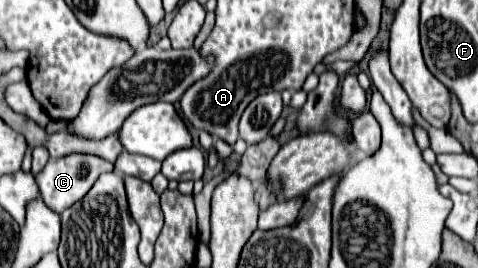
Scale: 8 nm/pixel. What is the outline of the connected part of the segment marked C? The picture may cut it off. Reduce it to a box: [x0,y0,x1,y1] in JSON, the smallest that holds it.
[38,154,114,214]

